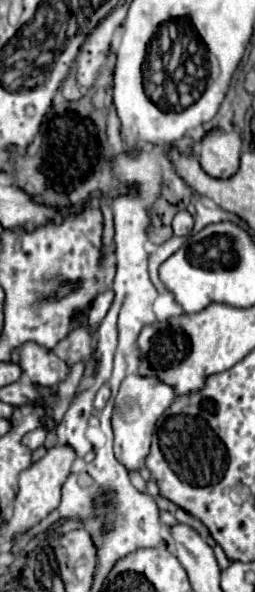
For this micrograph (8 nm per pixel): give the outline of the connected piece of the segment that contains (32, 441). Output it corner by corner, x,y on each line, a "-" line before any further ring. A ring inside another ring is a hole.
38,427
32,433
26,433
26,437
22,439
22,443
28,445
30,449
38,449
44,443
44,439
46,439
46,429
44,427

